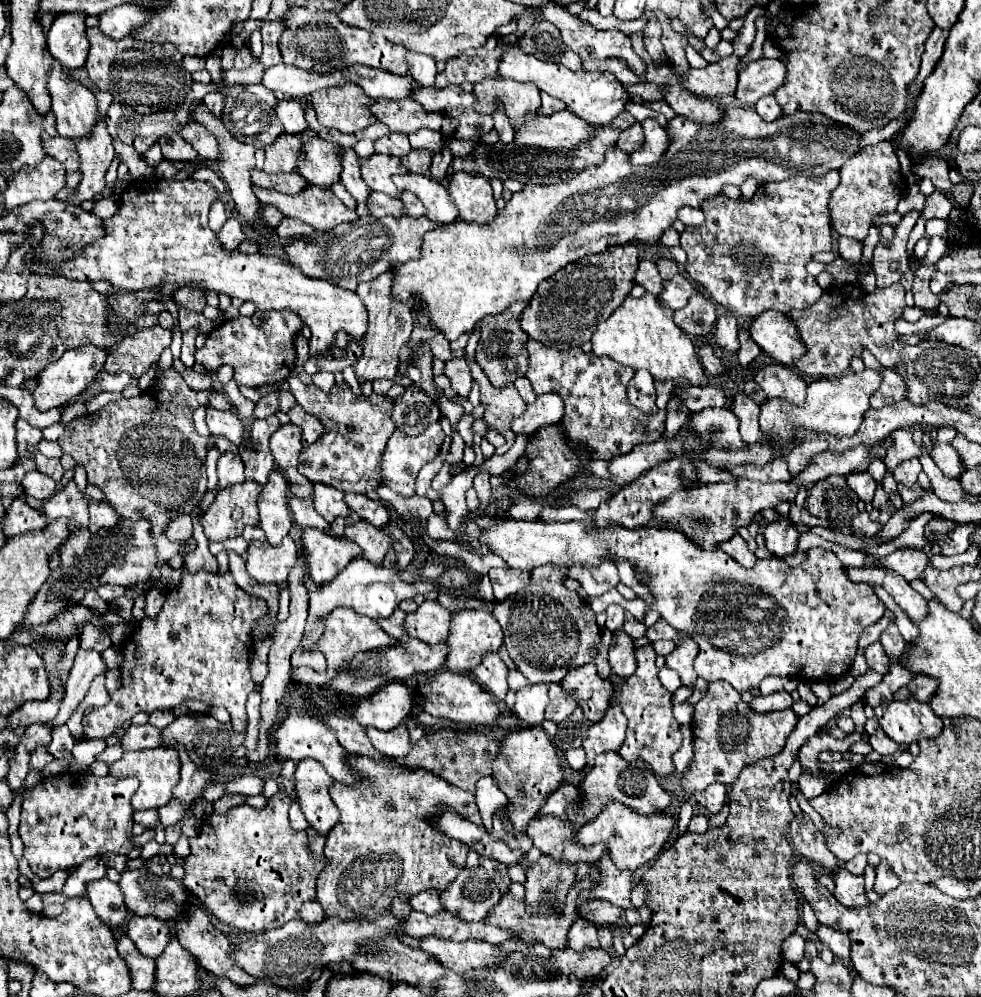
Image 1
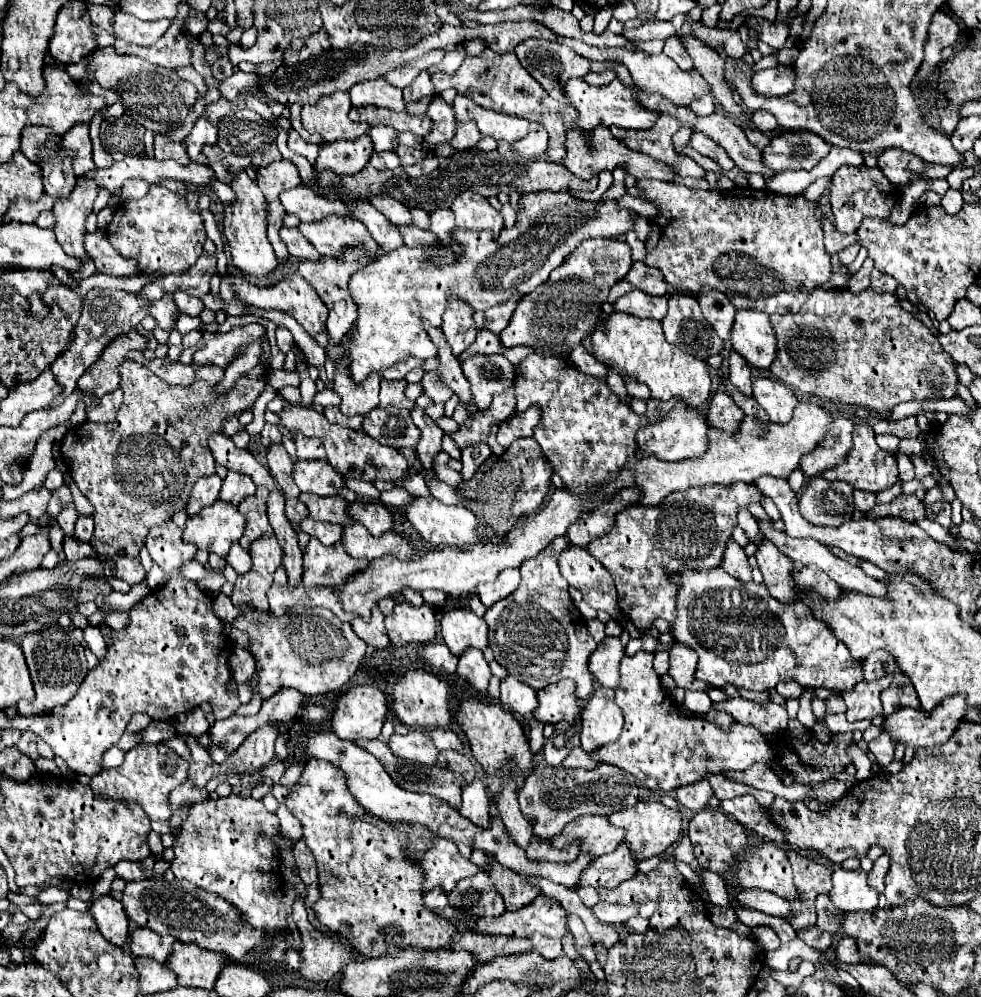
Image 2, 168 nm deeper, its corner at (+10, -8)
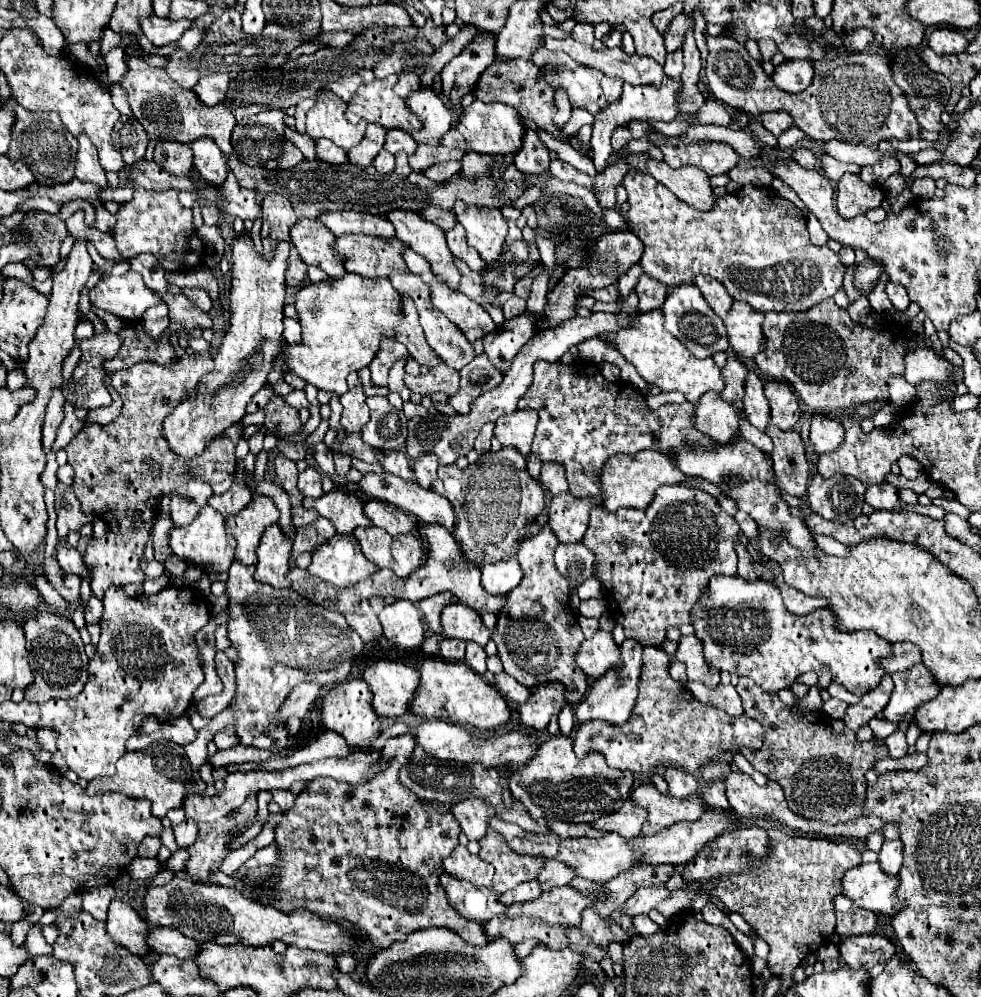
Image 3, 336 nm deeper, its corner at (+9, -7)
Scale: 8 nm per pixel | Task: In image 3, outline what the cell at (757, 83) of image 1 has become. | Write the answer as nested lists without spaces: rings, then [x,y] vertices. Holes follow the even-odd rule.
[[[785,61],[775,67],[773,81],[779,89],[787,93],[801,93],[813,81],[813,65],[809,61]]]

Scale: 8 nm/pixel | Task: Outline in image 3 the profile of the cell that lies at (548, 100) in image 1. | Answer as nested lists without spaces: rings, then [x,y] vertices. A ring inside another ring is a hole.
[[[527,129],[523,149],[515,157],[515,167],[523,175],[541,175],[549,169],[549,161],[549,149],[543,145],[535,131]]]

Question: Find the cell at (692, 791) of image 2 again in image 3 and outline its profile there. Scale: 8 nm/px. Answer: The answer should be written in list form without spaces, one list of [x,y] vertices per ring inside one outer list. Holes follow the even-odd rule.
[[[665,767],[663,777],[669,785],[669,793],[675,797],[687,797],[687,795],[695,795],[699,791],[699,781],[695,779],[695,775],[687,773],[679,767]]]

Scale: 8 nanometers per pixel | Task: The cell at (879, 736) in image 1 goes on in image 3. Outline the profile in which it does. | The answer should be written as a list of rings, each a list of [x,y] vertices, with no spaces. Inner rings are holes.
[[[897,731],[897,733],[889,735],[885,739],[885,745],[889,747],[889,755],[891,757],[903,757],[903,755],[907,755],[907,741],[905,741],[905,733],[903,731]]]

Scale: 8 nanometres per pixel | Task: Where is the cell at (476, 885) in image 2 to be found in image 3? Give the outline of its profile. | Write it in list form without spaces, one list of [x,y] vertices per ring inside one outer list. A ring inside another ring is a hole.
[[[527,881],[527,883],[519,883],[515,889],[507,891],[501,895],[501,901],[507,905],[513,903],[525,903],[525,901],[535,901],[541,895],[541,883],[539,881]]]

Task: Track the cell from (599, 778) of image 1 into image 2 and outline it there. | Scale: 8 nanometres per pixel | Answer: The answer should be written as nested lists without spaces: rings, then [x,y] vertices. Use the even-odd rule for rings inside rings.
[[[536,766],[528,772],[524,788],[518,792],[522,816],[532,824],[540,838],[558,836],[566,824],[586,814],[602,814],[634,806],[640,802],[636,778],[614,766],[598,766],[594,770],[566,770],[564,766]]]

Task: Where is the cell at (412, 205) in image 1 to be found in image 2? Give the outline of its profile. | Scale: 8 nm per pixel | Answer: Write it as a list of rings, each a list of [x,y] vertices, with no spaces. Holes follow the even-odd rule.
[[[412,208],[410,214],[412,214],[412,222],[414,222],[418,228],[428,230],[428,226],[430,226],[430,218],[428,218],[428,214],[426,214],[424,210],[420,210],[420,208]]]

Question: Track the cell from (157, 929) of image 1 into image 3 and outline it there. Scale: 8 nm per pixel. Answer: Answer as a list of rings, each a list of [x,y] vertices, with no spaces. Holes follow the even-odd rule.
[[[171,927],[151,929],[147,943],[159,955],[175,955],[179,959],[195,959],[199,955],[199,943]]]

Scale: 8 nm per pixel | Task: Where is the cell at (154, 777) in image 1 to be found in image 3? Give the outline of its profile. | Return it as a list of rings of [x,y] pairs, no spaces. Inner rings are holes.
[[[153,743],[153,747],[143,751],[131,751],[117,763],[117,773],[111,777],[97,777],[89,781],[87,793],[99,791],[117,791],[131,799],[149,799],[153,805],[155,817],[165,817],[169,809],[179,809],[185,799],[185,785],[191,781],[191,763],[177,743]]]

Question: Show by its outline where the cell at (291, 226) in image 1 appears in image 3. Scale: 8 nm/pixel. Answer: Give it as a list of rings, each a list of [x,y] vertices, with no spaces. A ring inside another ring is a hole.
[[[299,219],[291,229],[291,241],[303,263],[321,267],[331,279],[341,279],[345,271],[343,257],[335,251],[335,235],[317,219]]]

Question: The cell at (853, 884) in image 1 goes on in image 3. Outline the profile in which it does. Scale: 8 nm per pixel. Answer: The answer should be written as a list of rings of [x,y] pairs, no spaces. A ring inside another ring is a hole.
[[[861,863],[843,875],[843,895],[887,919],[907,907],[897,899],[897,887],[899,877],[889,877],[879,863]]]

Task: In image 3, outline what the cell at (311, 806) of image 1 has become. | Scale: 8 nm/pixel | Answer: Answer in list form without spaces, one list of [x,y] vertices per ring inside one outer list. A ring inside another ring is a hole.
[[[411,733],[391,737],[385,745],[385,753],[391,759],[387,771],[381,771],[363,787],[319,777],[299,793],[295,805],[283,813],[281,825],[275,829],[279,875],[271,875],[261,885],[259,903],[273,905],[287,913],[307,909],[323,919],[355,923],[375,947],[389,947],[395,941],[405,941],[409,933],[429,927],[451,927],[471,945],[487,945],[491,941],[483,931],[483,923],[461,917],[449,905],[447,893],[439,883],[443,859],[459,845],[457,837],[461,829],[457,819],[451,811],[441,813],[427,805],[399,781],[399,769],[409,761],[415,745],[417,741]]]

